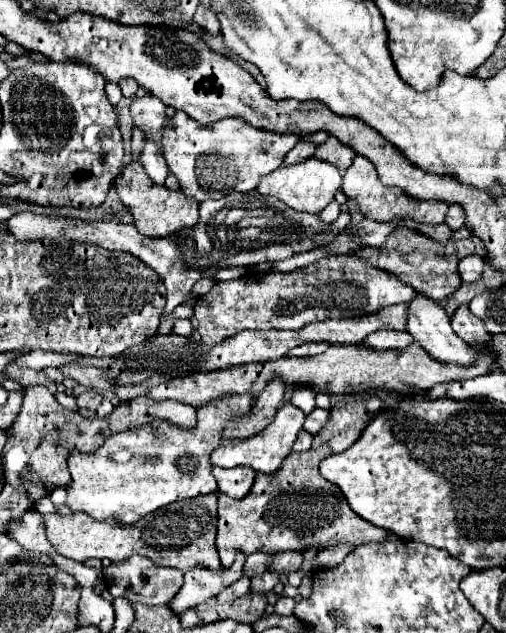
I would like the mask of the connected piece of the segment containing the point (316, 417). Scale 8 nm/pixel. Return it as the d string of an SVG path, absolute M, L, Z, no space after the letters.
M315 407L315 409L313 409L313 413L309 413L309 415L307 415L303 429L305 429L307 433L311 433L311 435L317 435L317 433L319 433L319 429L327 423L327 419L329 419L329 413L327 413L325 409Z

